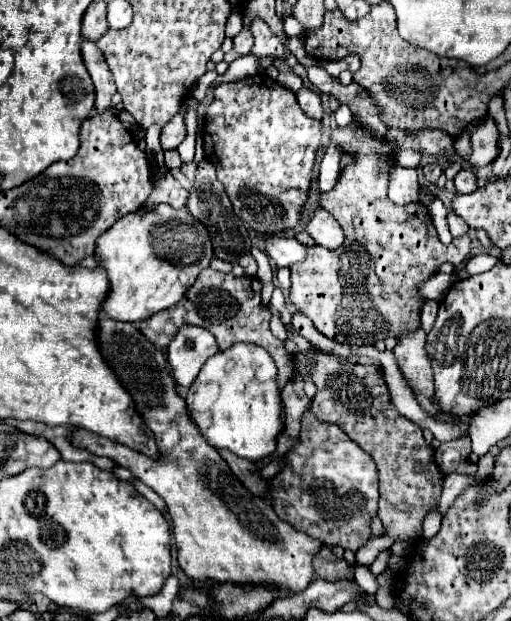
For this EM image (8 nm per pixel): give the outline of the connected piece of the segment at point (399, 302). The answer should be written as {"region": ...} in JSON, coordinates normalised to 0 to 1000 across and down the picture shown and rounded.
{"region":[[[714,225],[683,235],[683,248],[691,248],[699,261],[663,280],[652,306],[624,316],[624,329],[667,361],[675,390],[656,403],[632,399],[624,393],[597,396],[597,419],[569,428],[569,490],[593,509],[601,509],[628,538],[659,551],[706,551],[706,538],[757,538],[765,535],[765,525],[785,525],[785,538],[808,535],[816,525],[824,525],[820,509],[832,490],[832,480],[820,470],[820,457],[851,444],[863,425],[883,422],[886,428],[898,428],[922,415],[922,383],[914,377],[886,383],[879,396],[867,396],[843,357],[840,338],[828,329],[816,325],[812,332],[777,332],[757,319],[757,290],[769,267],[765,245],[765,235],[742,225]]]}

